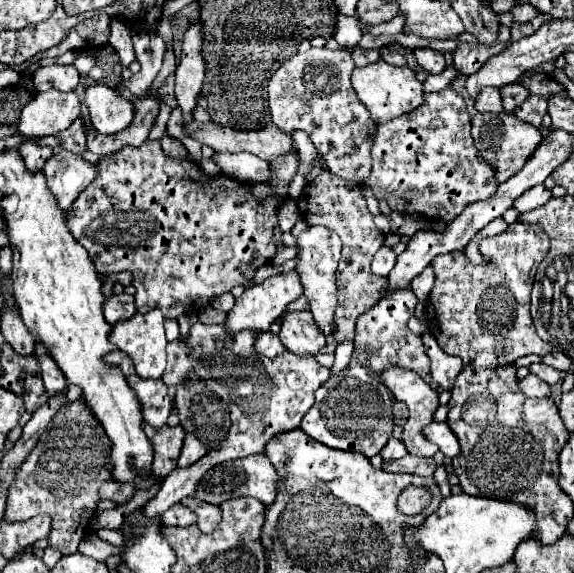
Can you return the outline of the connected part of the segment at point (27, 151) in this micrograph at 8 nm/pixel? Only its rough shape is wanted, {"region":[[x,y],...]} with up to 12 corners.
{"region":[[33,142],[19,144],[29,170],[41,170],[53,154],[49,146]]}

